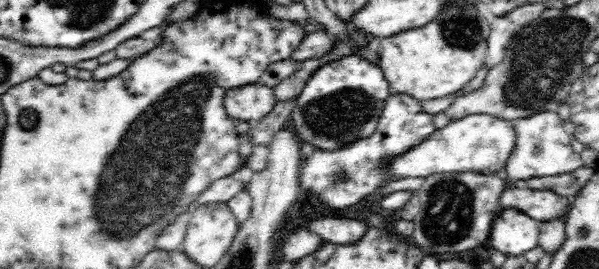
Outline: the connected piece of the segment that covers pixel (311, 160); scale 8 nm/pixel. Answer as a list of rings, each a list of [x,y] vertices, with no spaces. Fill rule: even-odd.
[[[401,93],[389,95],[379,117],[375,132],[367,138],[355,138],[354,142],[344,143],[336,150],[323,150],[311,147],[311,156],[302,156],[299,166],[300,190],[305,190],[319,198],[329,208],[347,210],[368,203],[380,188],[385,186],[390,176],[390,164],[421,145],[435,132],[433,116],[422,108],[422,101]]]

